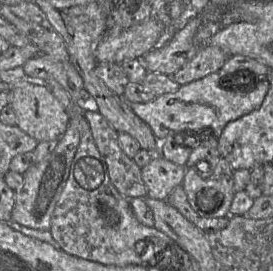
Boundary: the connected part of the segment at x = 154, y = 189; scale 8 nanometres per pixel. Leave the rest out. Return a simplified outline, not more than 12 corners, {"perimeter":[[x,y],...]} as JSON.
{"perimeter":[[160,155],[141,168],[147,196],[166,200],[186,168]]}

